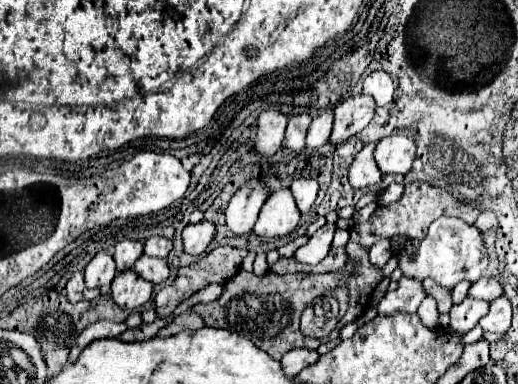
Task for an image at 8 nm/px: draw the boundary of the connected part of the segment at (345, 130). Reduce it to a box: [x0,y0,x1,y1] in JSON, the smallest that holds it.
[329,94,375,144]

